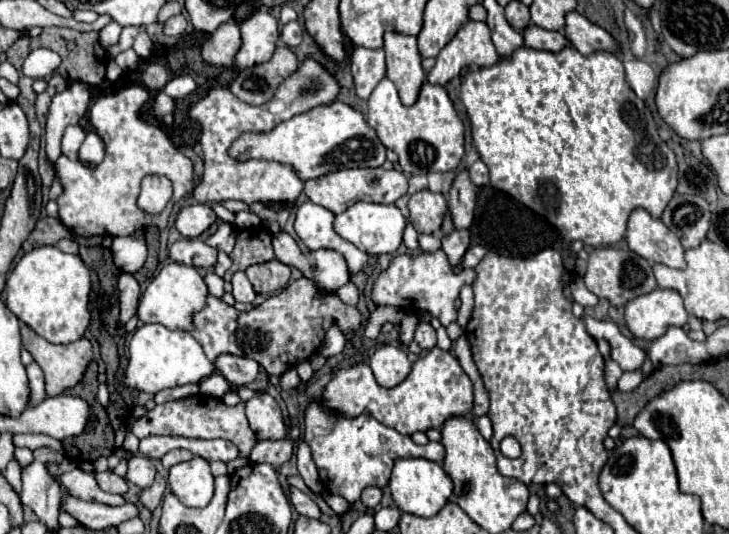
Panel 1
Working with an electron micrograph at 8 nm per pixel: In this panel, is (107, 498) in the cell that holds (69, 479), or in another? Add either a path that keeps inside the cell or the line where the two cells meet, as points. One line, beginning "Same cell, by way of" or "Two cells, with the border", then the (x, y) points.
Same cell, by way of (86, 490)

